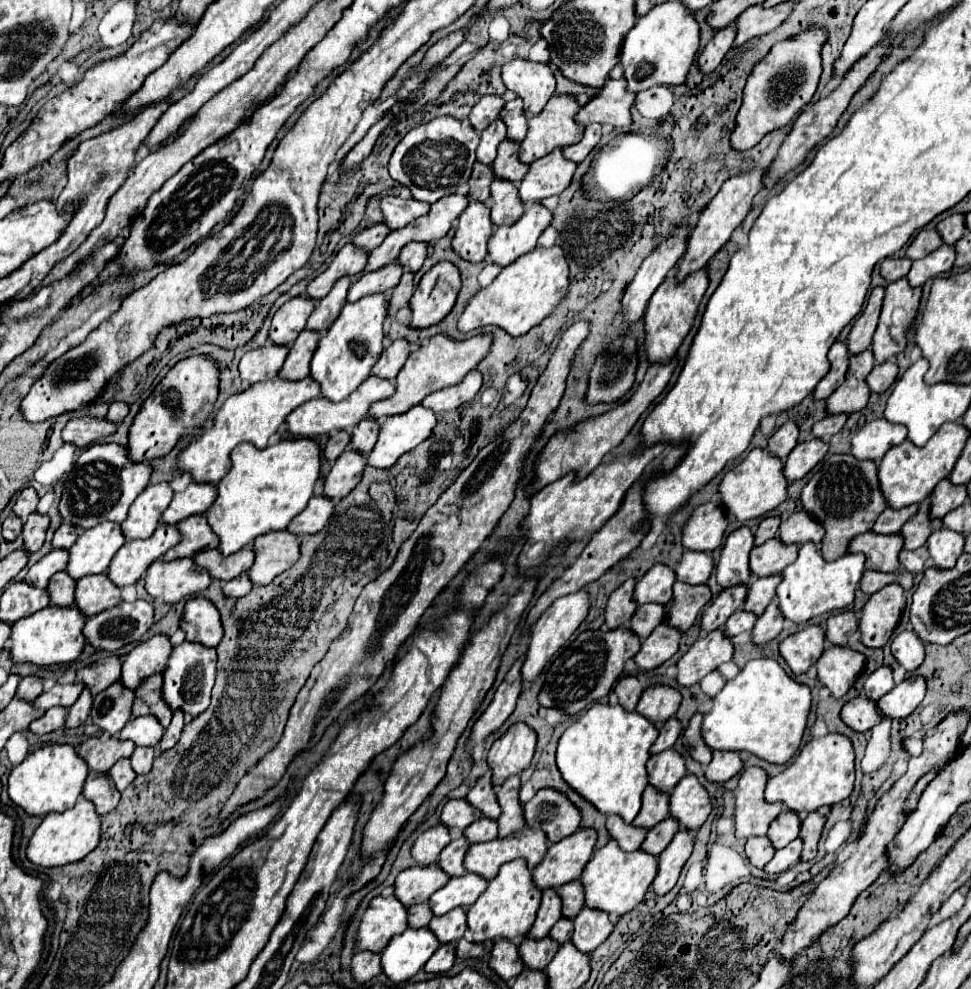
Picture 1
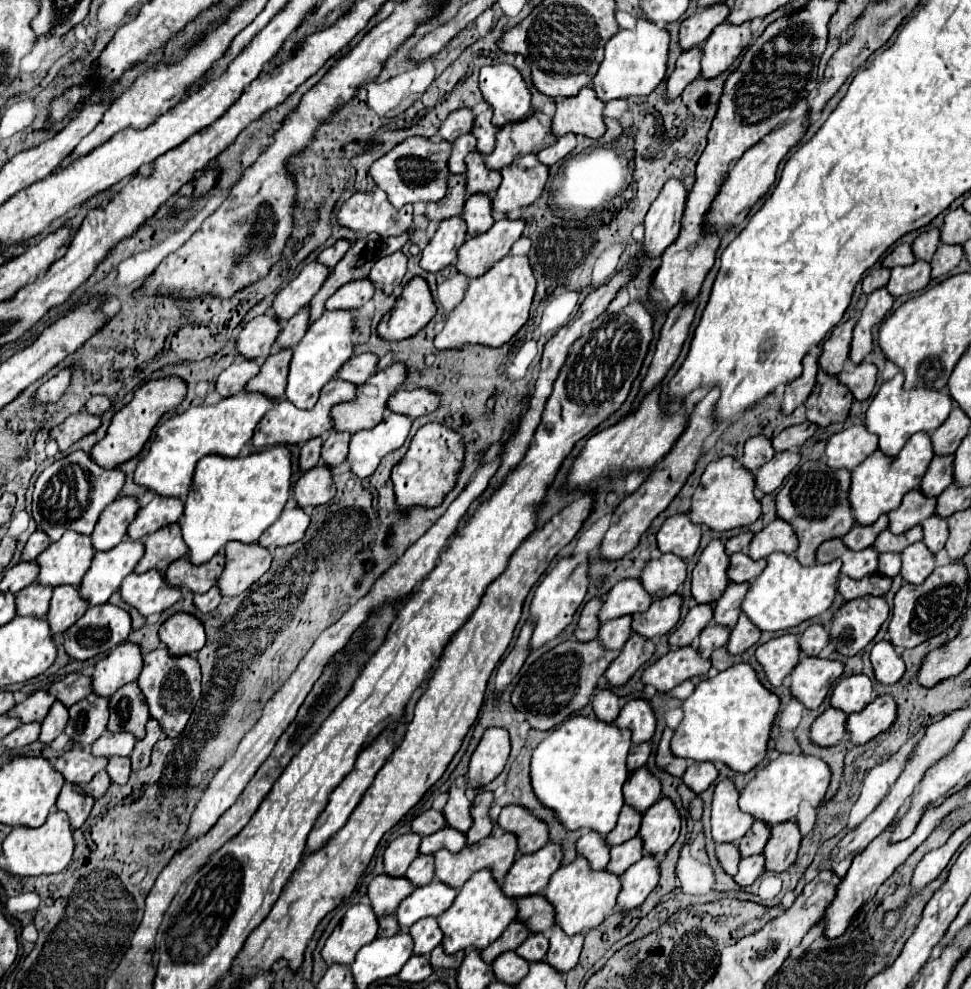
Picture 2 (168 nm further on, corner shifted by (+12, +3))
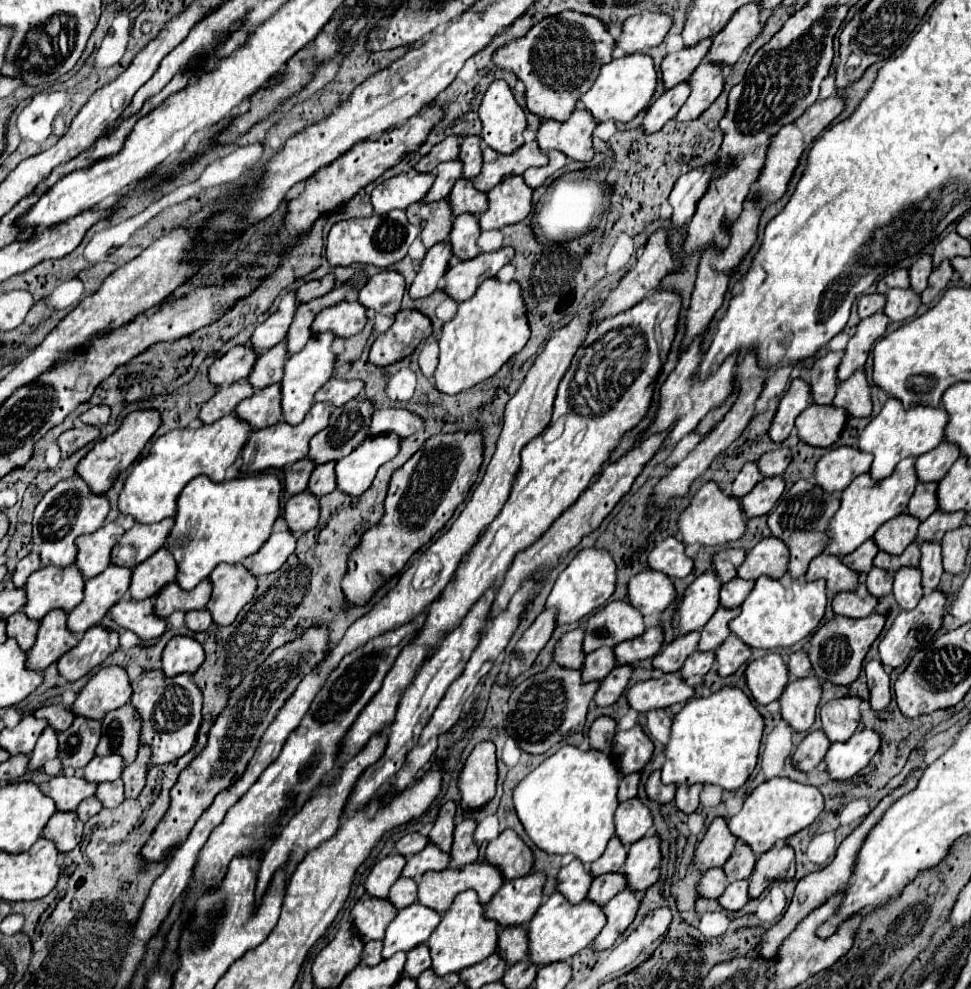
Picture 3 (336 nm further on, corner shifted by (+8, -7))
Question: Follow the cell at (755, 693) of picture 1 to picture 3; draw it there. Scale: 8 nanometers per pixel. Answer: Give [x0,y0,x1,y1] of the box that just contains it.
[663,686,765,790]

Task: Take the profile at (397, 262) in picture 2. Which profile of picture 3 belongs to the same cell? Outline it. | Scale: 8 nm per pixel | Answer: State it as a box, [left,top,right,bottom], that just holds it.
[359,270,405,316]

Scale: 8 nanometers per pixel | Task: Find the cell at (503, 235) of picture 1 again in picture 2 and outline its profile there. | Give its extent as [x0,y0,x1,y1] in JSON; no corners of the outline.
[457,220,523,278]

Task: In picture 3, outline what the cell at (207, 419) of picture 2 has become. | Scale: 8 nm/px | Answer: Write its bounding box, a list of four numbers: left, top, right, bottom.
[119,414,253,524]

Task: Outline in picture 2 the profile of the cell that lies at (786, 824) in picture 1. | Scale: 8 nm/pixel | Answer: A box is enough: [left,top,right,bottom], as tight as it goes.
[739,822,771,858]

